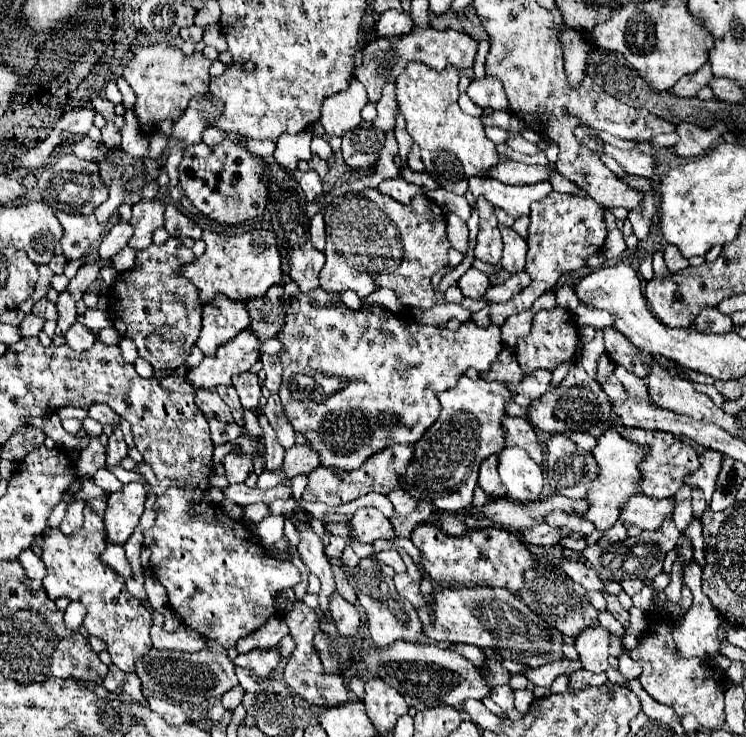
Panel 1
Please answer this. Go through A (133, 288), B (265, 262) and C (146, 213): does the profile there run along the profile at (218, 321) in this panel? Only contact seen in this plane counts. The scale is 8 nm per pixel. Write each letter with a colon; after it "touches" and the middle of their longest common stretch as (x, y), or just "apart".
A: touches (201, 324)
B: touches (225, 296)
C: apart

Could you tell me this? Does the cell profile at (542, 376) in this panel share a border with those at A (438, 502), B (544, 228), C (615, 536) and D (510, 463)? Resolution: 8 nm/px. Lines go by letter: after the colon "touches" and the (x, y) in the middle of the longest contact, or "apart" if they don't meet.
A: touches (511, 391)
B: apart
C: apart
D: apart

